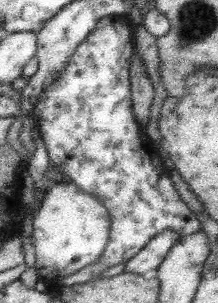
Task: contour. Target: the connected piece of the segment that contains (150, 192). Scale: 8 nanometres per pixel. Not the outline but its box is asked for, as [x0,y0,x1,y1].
[34,16,201,287]

